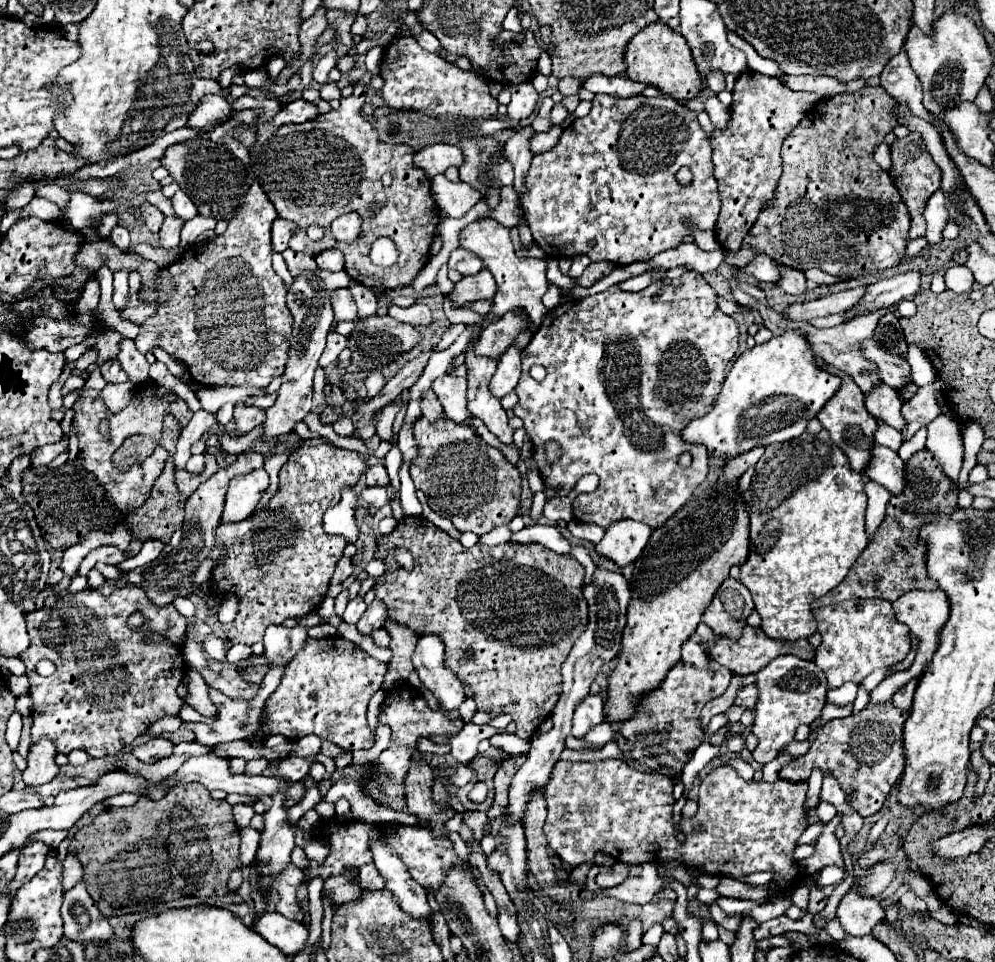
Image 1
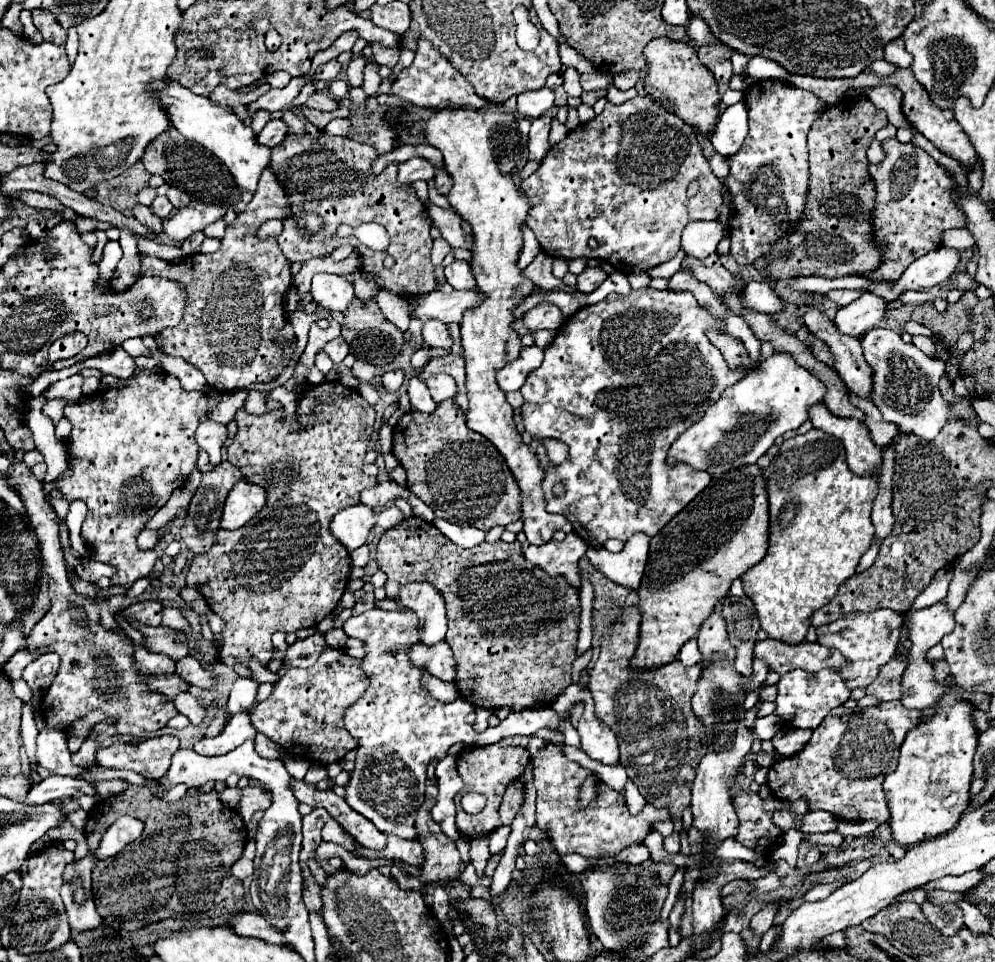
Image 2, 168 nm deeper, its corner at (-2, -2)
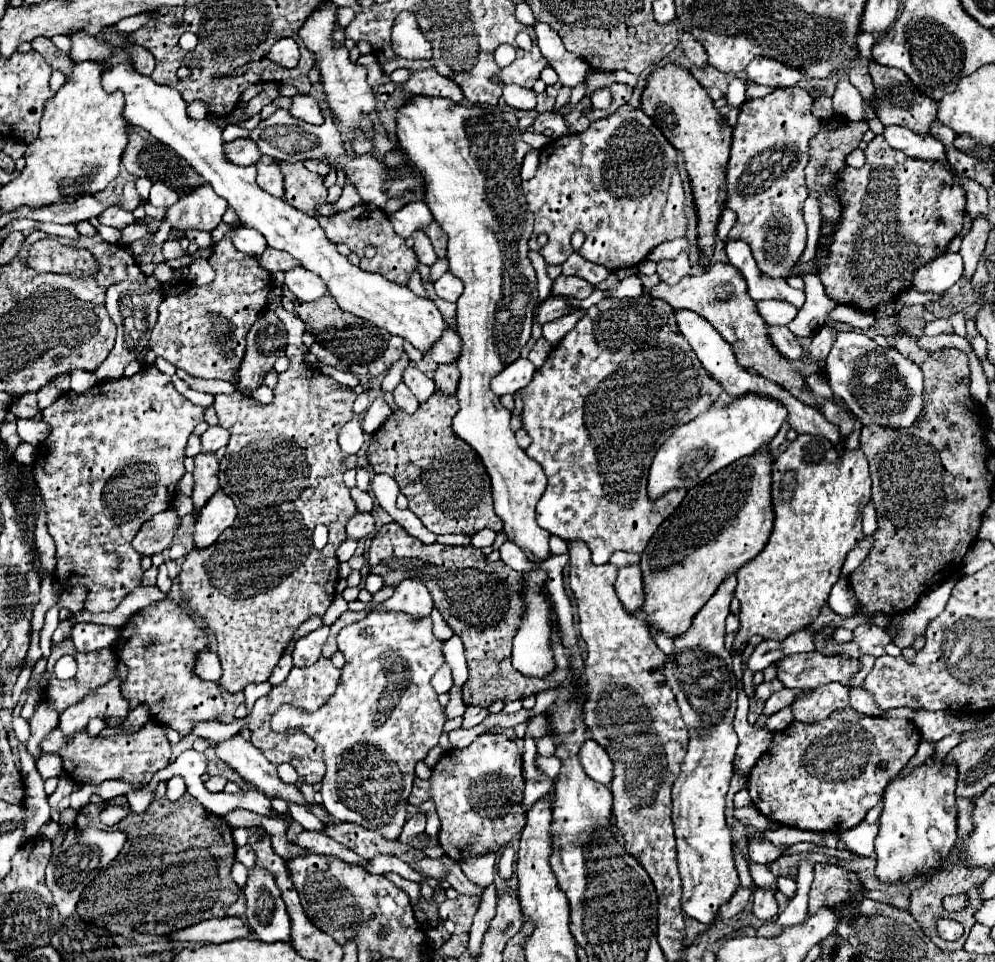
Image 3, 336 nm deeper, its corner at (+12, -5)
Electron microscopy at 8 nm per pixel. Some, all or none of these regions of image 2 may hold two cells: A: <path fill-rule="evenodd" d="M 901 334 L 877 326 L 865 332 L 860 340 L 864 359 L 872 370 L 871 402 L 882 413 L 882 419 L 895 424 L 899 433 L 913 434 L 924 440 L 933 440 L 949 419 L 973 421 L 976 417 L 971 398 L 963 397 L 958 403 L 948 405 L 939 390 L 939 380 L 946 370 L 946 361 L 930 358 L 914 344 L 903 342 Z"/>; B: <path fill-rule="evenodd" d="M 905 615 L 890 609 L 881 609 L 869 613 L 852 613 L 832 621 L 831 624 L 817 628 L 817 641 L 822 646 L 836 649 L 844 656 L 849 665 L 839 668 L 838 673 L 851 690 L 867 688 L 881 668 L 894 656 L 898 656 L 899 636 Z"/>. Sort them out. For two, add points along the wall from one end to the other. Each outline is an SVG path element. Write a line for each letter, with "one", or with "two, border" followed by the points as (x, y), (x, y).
A: one
B: one

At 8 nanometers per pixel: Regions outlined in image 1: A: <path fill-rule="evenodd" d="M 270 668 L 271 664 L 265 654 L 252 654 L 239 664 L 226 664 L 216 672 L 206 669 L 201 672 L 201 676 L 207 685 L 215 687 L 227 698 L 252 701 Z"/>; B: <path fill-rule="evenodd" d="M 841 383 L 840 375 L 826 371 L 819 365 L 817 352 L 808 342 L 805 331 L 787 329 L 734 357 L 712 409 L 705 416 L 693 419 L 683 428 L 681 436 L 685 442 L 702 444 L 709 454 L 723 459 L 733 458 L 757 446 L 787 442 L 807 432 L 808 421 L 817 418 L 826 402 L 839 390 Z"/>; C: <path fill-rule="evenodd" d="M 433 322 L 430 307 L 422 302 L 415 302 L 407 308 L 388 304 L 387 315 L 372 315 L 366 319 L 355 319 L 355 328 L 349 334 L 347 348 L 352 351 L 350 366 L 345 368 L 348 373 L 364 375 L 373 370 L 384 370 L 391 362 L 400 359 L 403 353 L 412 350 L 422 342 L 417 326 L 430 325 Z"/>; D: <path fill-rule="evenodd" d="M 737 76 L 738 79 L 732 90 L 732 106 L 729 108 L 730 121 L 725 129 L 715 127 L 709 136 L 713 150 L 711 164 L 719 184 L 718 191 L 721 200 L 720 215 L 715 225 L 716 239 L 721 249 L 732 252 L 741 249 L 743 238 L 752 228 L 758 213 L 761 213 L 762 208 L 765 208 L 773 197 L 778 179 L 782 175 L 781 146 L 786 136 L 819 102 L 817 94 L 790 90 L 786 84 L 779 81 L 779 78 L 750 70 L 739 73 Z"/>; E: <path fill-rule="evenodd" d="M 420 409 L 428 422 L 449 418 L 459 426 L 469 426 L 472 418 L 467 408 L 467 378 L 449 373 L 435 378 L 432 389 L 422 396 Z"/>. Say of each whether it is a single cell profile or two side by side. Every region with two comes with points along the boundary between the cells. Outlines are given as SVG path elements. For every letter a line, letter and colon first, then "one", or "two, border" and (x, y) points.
A: one
B: one
C: two, border (387, 315), (399, 321), (410, 323), (415, 327)
D: one
E: two, border (432, 389), (441, 403), (445, 416)

